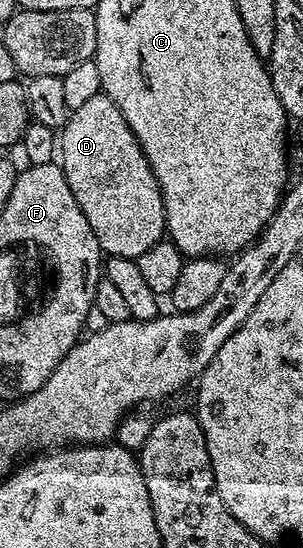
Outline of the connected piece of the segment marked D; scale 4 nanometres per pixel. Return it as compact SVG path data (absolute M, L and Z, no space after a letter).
M97 93L93 98L87 100L83 107L70 112L65 121L65 128L59 133L59 164L67 179L67 187L71 187L71 195L75 195L75 203L79 203L79 211L83 211L83 215L87 215L87 223L91 223L91 231L95 231L95 239L99 239L102 254L109 257L132 257L136 259L139 255L143 255L143 251L147 251L147 247L155 247L155 243L159 243L166 236L163 195L159 183L151 171L151 163L147 163L147 155L143 155L143 151L139 147L139 139L131 131L131 127L127 127L127 119L123 119L119 107L115 107L115 103L111 103L111 99L106 97L104 93Z

